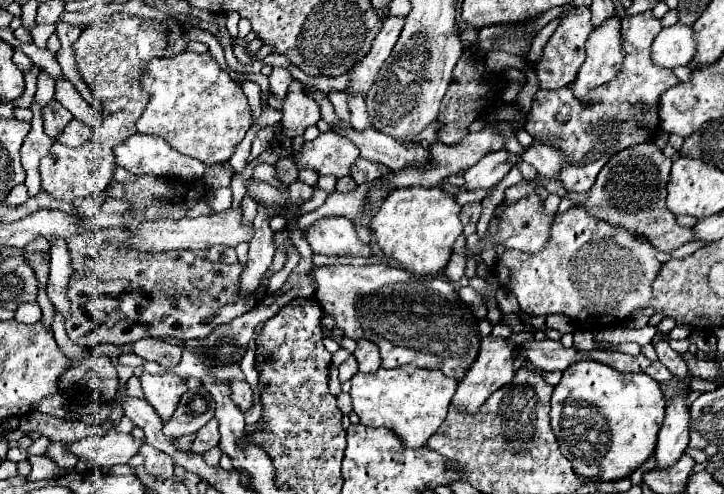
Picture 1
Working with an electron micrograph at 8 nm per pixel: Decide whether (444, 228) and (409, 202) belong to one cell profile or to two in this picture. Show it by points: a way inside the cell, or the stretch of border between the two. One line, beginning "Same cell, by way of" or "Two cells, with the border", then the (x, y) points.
Same cell, by way of (420, 226)

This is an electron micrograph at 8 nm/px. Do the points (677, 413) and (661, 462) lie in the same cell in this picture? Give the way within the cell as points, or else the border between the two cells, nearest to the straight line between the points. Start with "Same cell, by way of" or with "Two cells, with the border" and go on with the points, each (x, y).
Same cell, by way of (671, 438)

